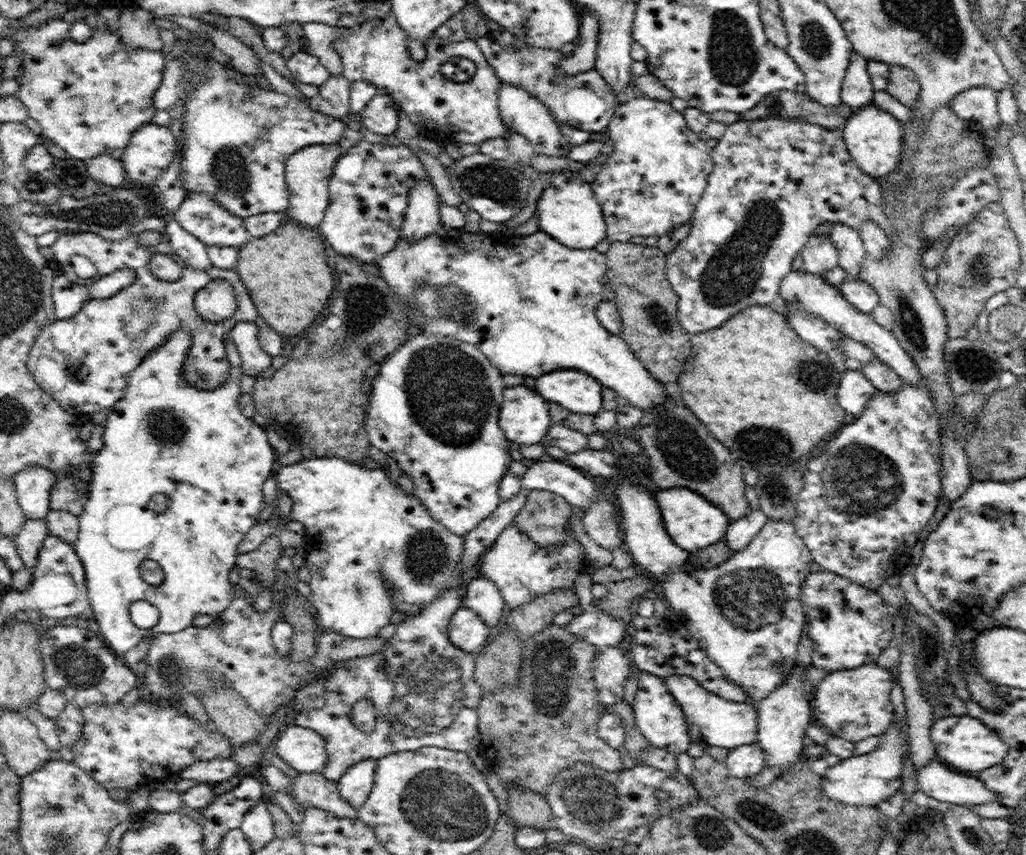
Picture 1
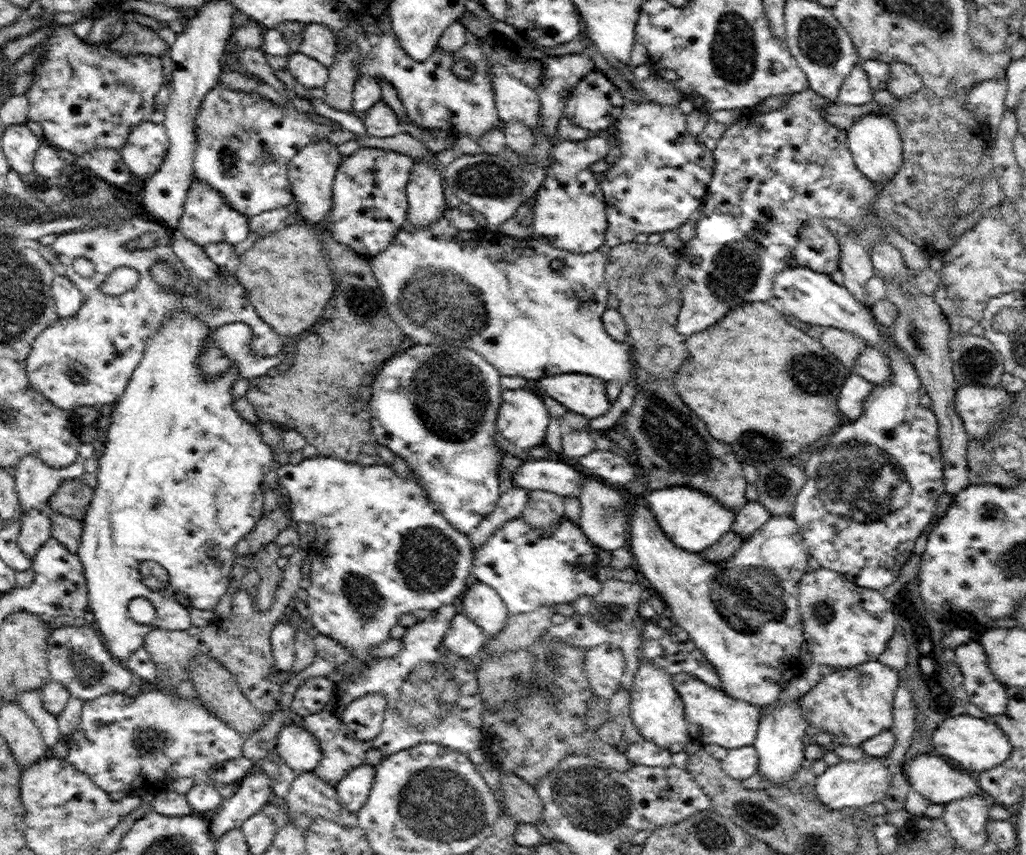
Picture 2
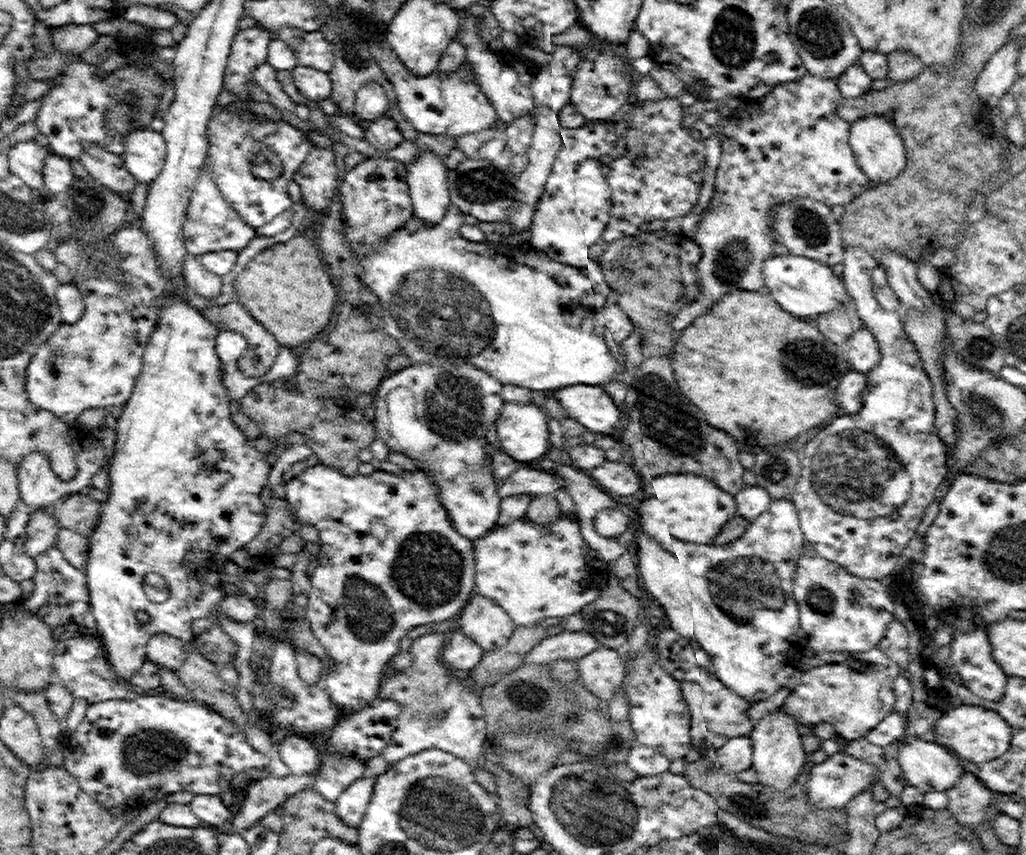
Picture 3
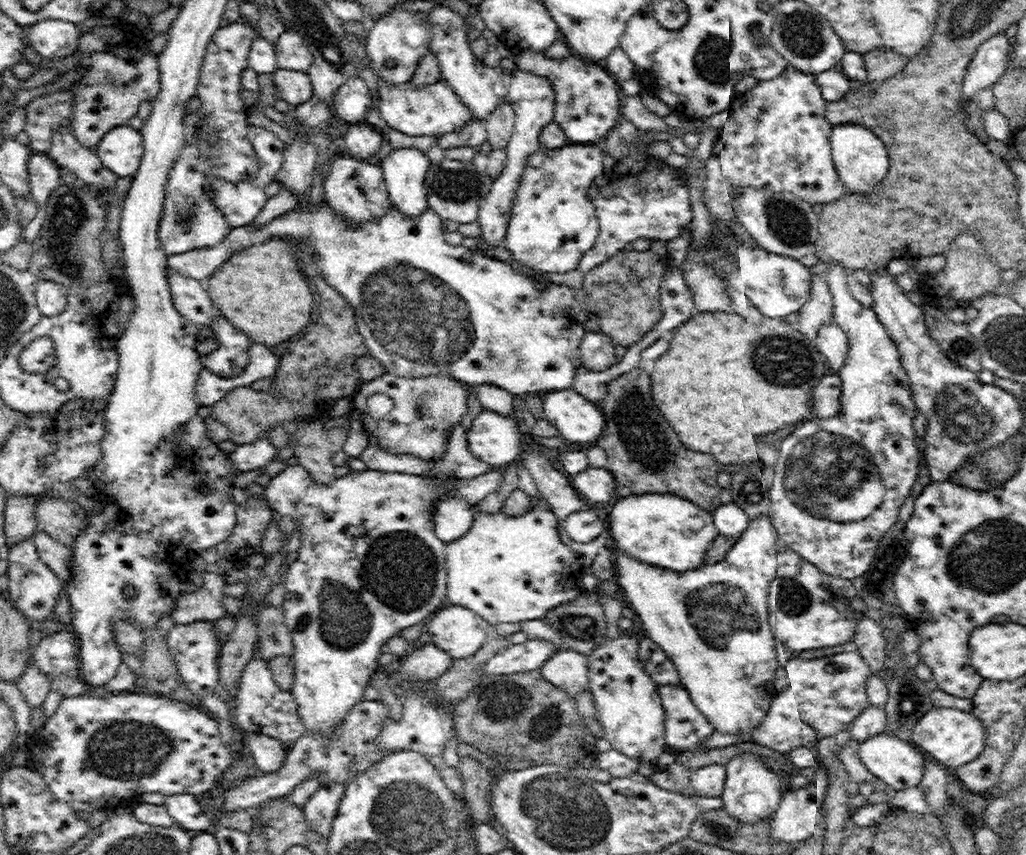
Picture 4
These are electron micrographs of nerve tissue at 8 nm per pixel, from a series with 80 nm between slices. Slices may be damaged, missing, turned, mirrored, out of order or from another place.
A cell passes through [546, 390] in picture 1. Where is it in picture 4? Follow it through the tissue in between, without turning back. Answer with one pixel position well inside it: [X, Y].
[579, 420]

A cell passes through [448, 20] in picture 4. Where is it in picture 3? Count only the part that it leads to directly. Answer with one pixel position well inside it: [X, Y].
[512, 99]

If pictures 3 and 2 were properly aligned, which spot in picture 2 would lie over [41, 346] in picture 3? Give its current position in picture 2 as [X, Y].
[39, 337]

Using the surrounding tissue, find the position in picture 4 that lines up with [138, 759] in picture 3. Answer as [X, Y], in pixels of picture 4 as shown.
[109, 758]

